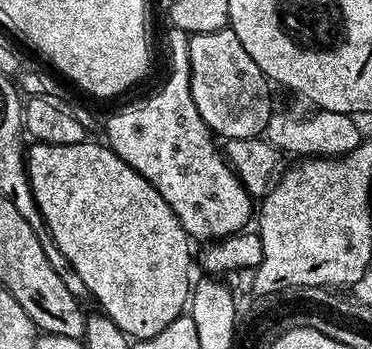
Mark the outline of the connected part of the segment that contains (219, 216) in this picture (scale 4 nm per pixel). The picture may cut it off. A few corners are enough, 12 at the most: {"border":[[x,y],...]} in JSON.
{"border":[[189,33],[160,92],[108,120],[107,147],[193,241],[254,220],[192,97]]}

